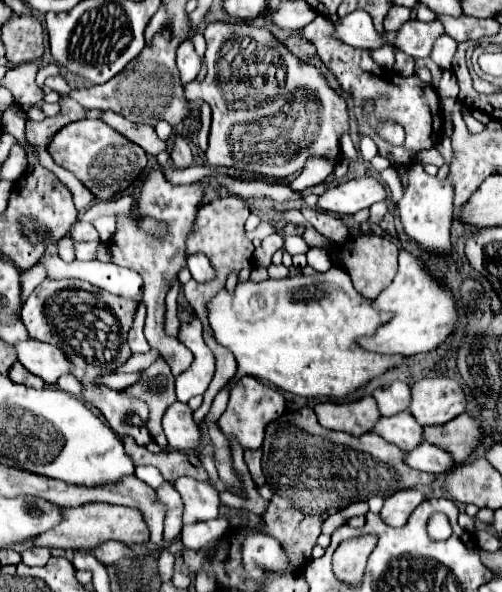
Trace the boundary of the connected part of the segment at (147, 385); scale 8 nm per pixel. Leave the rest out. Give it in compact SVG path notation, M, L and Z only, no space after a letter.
M157 358L137 380L133 386L123 390L127 396L135 396L147 402L149 406L149 420L143 426L149 430L151 438L159 446L167 446L167 438L161 428L161 418L165 410L177 400L175 398L175 376L169 370L169 364L163 358Z

